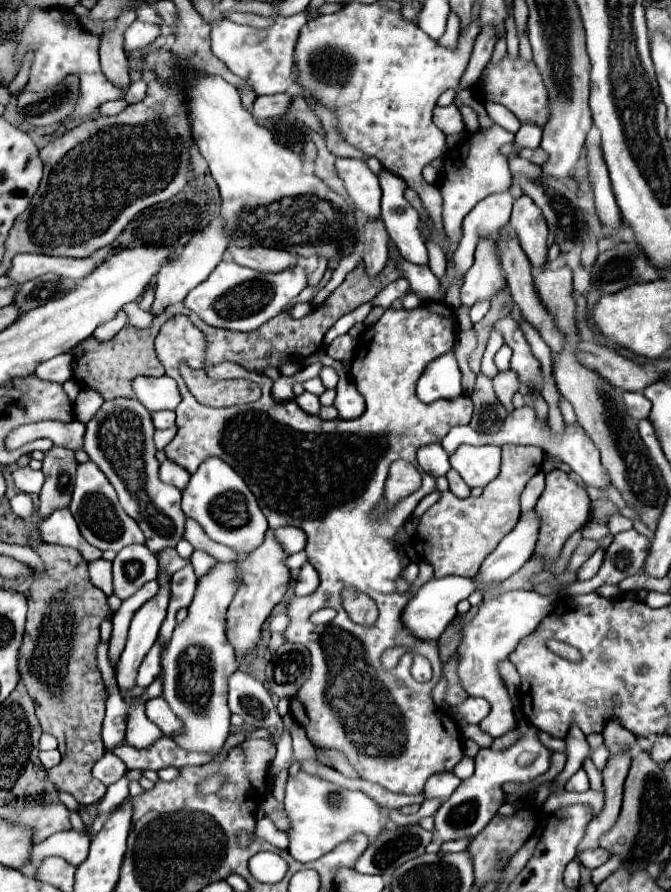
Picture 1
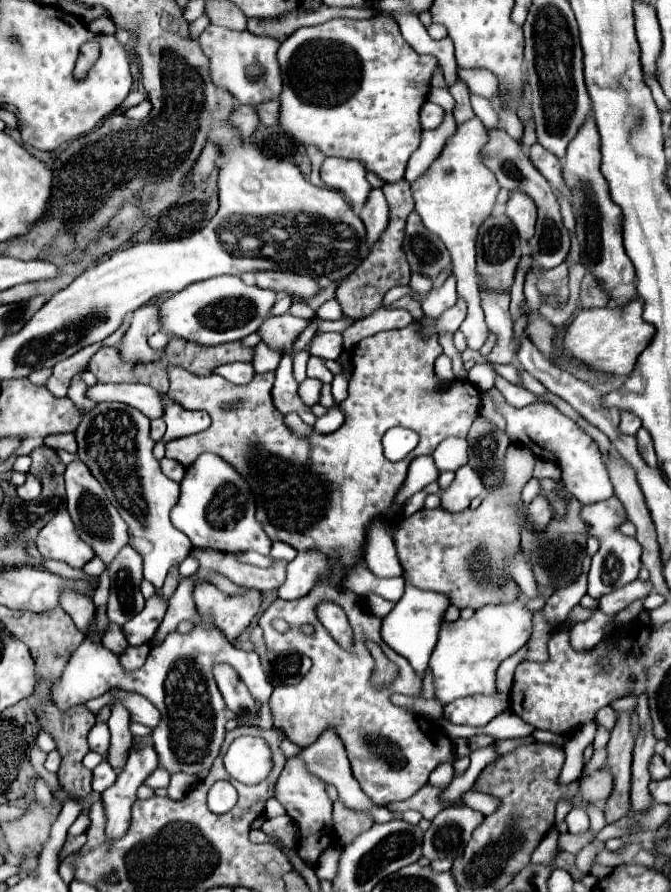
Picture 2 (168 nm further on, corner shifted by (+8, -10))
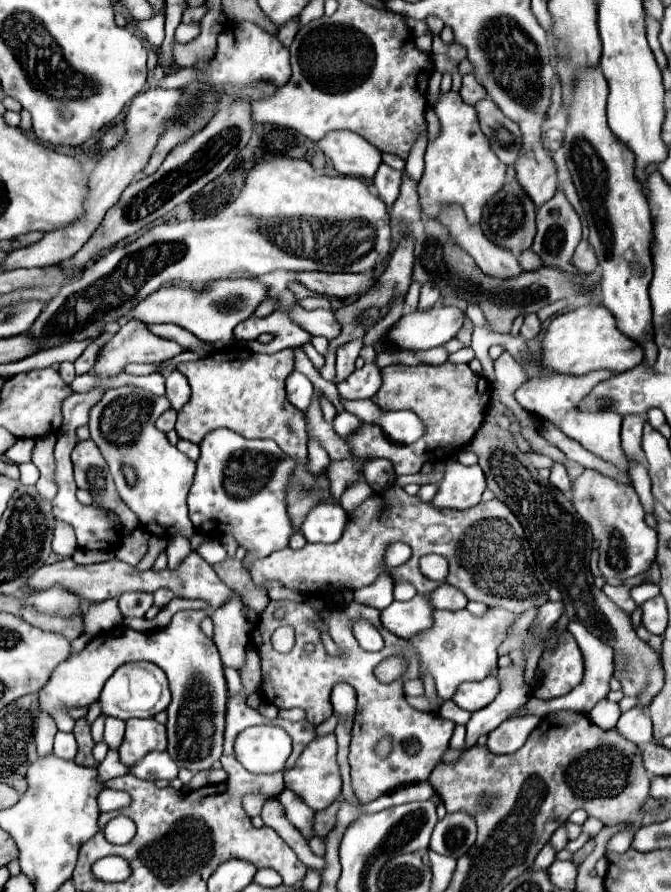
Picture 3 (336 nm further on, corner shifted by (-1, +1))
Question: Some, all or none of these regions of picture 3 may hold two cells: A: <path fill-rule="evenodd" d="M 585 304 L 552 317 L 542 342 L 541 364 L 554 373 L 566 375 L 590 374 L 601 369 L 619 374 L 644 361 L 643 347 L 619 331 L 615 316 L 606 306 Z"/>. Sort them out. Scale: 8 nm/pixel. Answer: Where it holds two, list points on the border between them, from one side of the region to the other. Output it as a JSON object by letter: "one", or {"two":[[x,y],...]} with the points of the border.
{"A":"one"}

